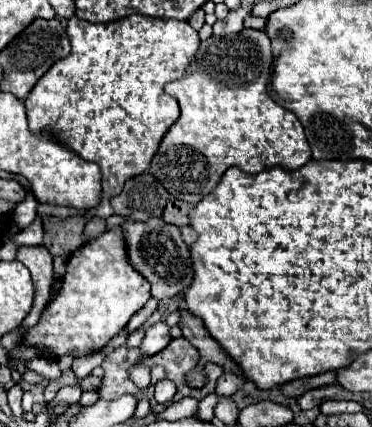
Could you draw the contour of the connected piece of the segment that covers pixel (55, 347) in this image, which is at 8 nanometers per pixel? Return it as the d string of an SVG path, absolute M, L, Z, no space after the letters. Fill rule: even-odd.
M109 229L105 231L101 237L89 241L85 247L81 247L79 251L75 251L75 255L71 255L69 263L67 263L67 273L63 277L63 285L61 291L57 293L57 297L45 307L45 311L41 313L41 319L35 327L31 327L23 341L41 349L49 349L49 357L61 357L65 353L75 353L75 355L87 355L87 353L95 353L99 351L113 335L117 335L127 321L131 319L131 315L135 311L139 311L147 299L151 297L149 293L149 283L129 265L127 261L127 253L125 253L125 239L121 231Z

